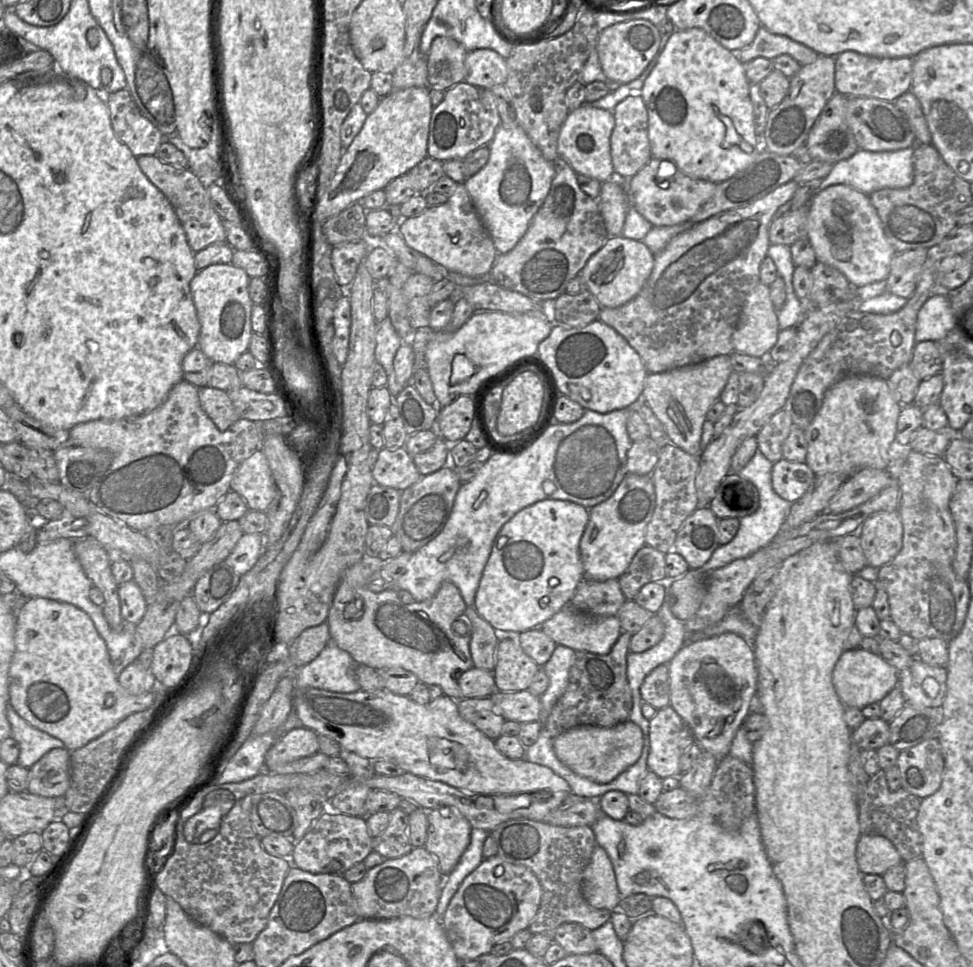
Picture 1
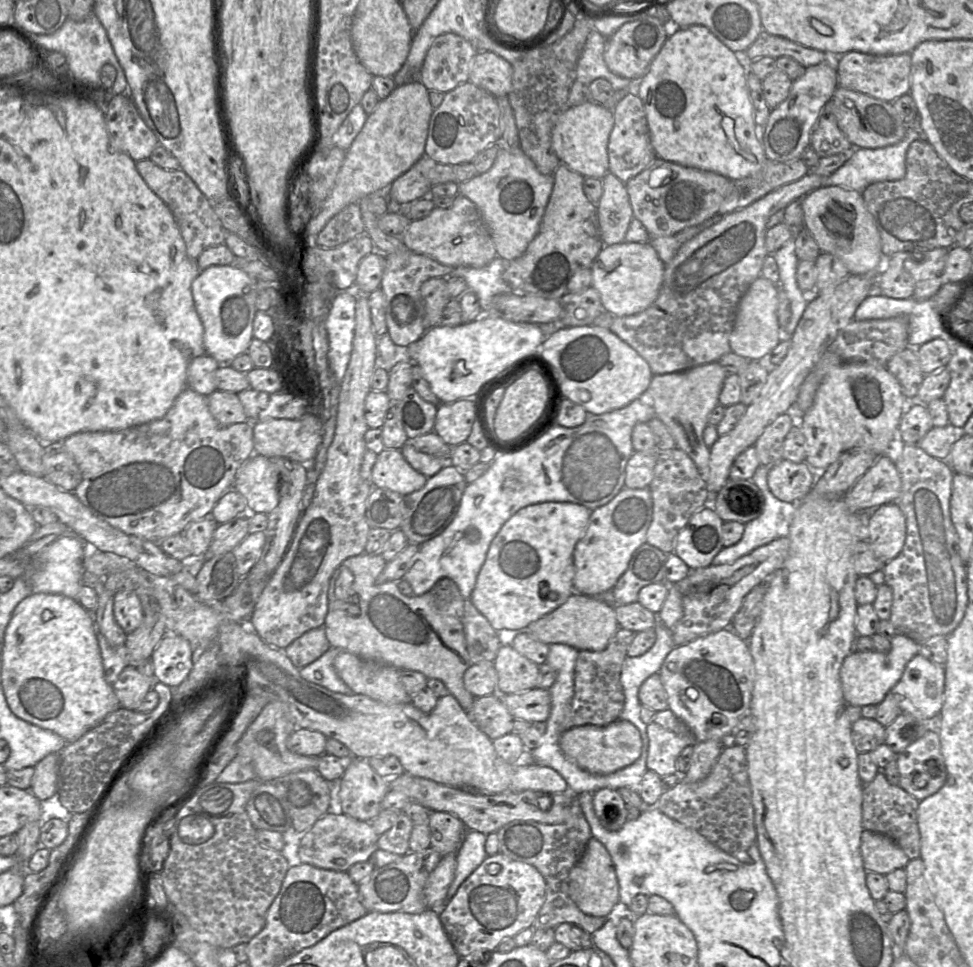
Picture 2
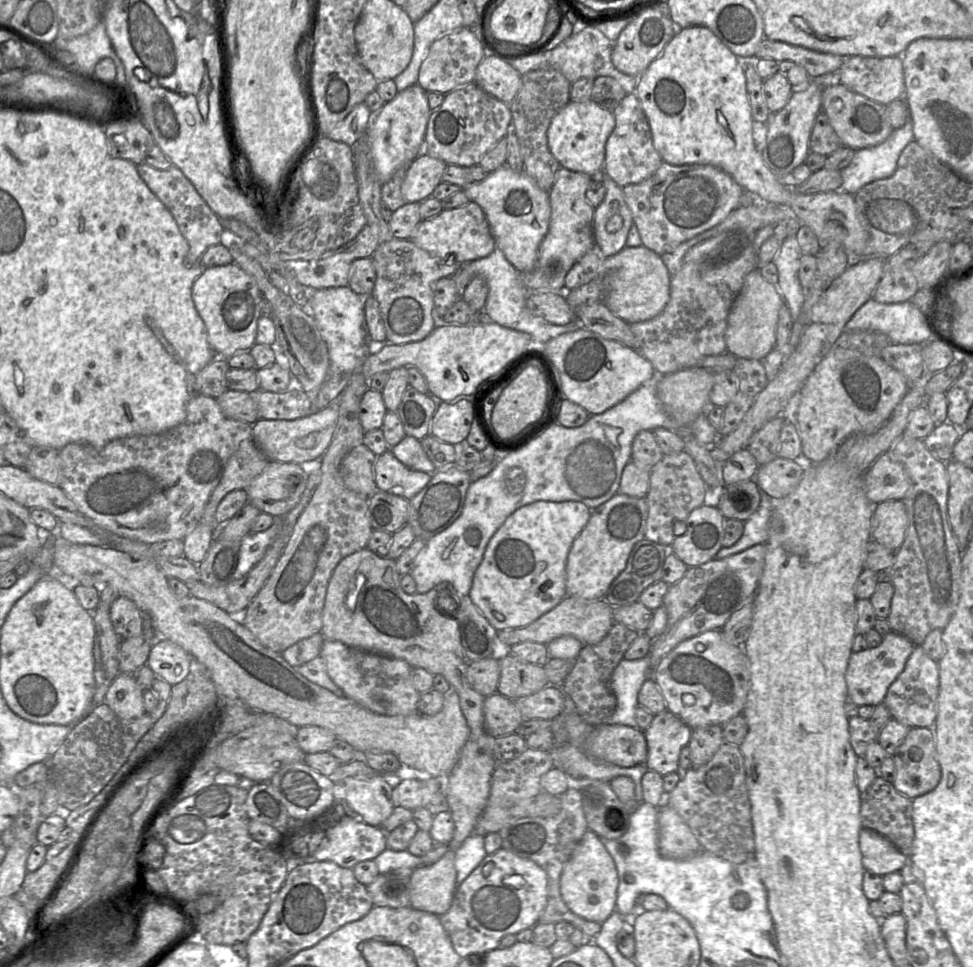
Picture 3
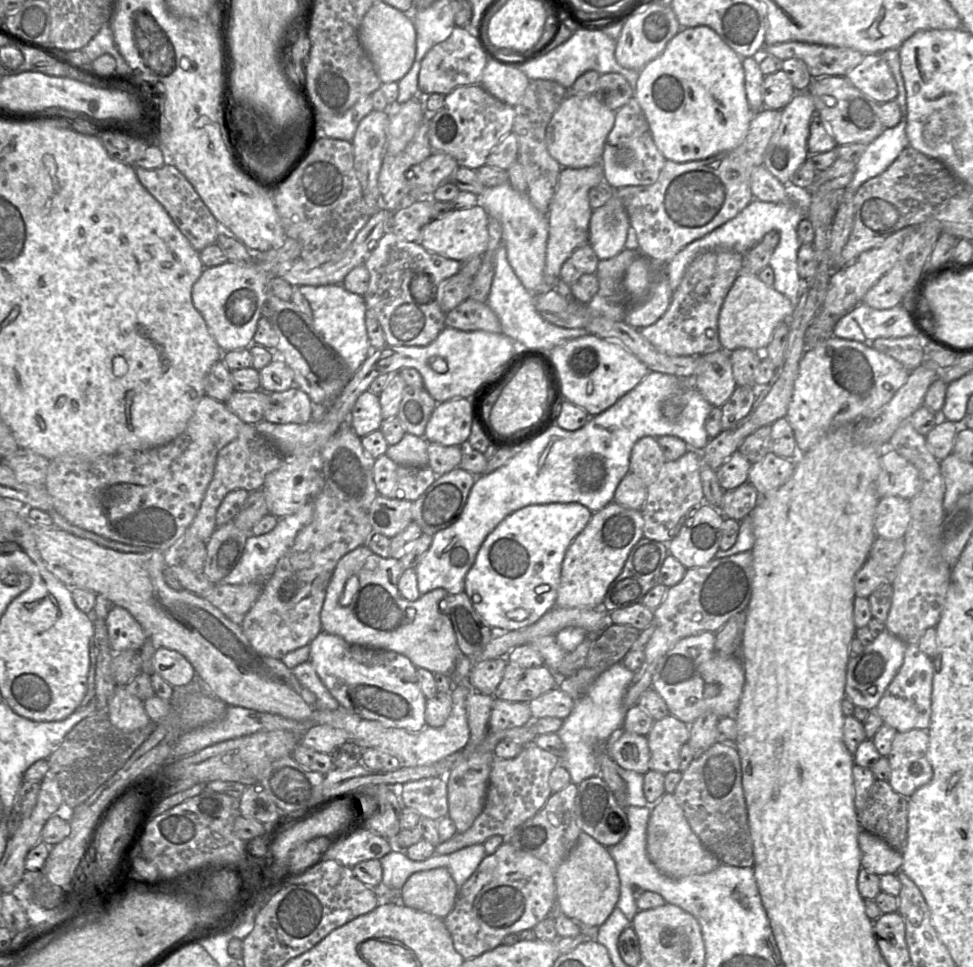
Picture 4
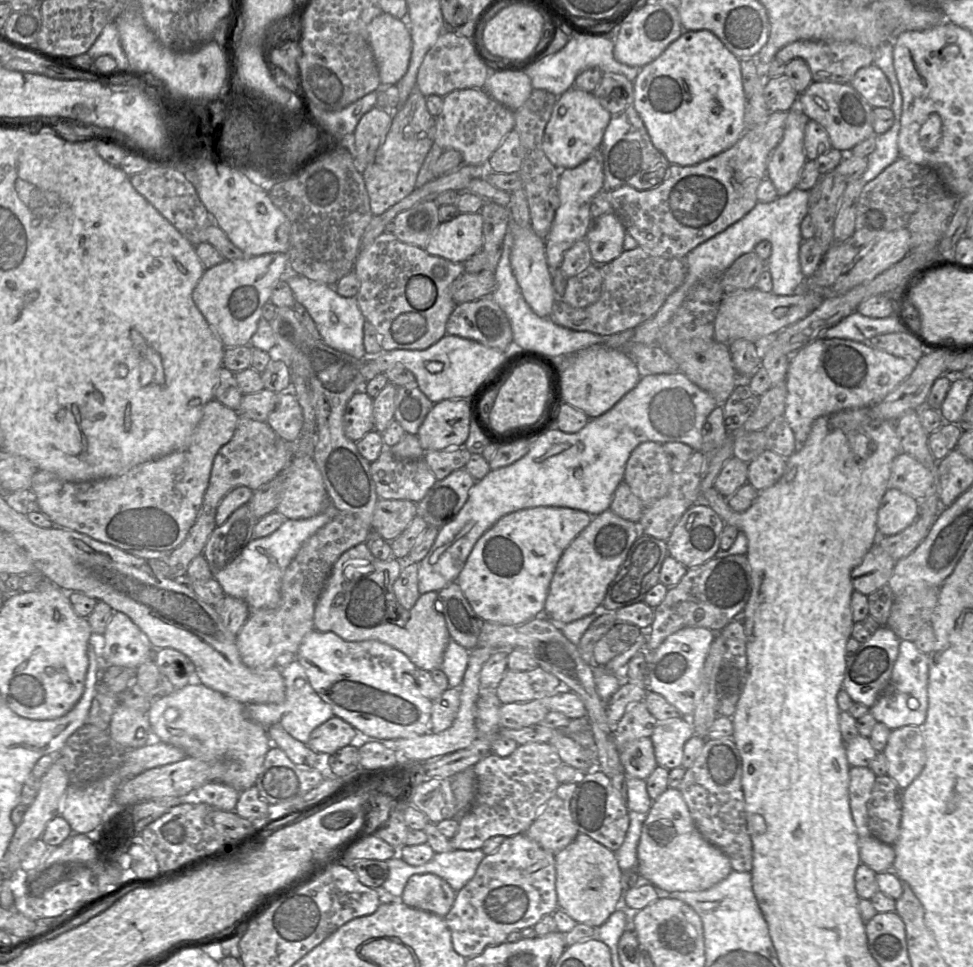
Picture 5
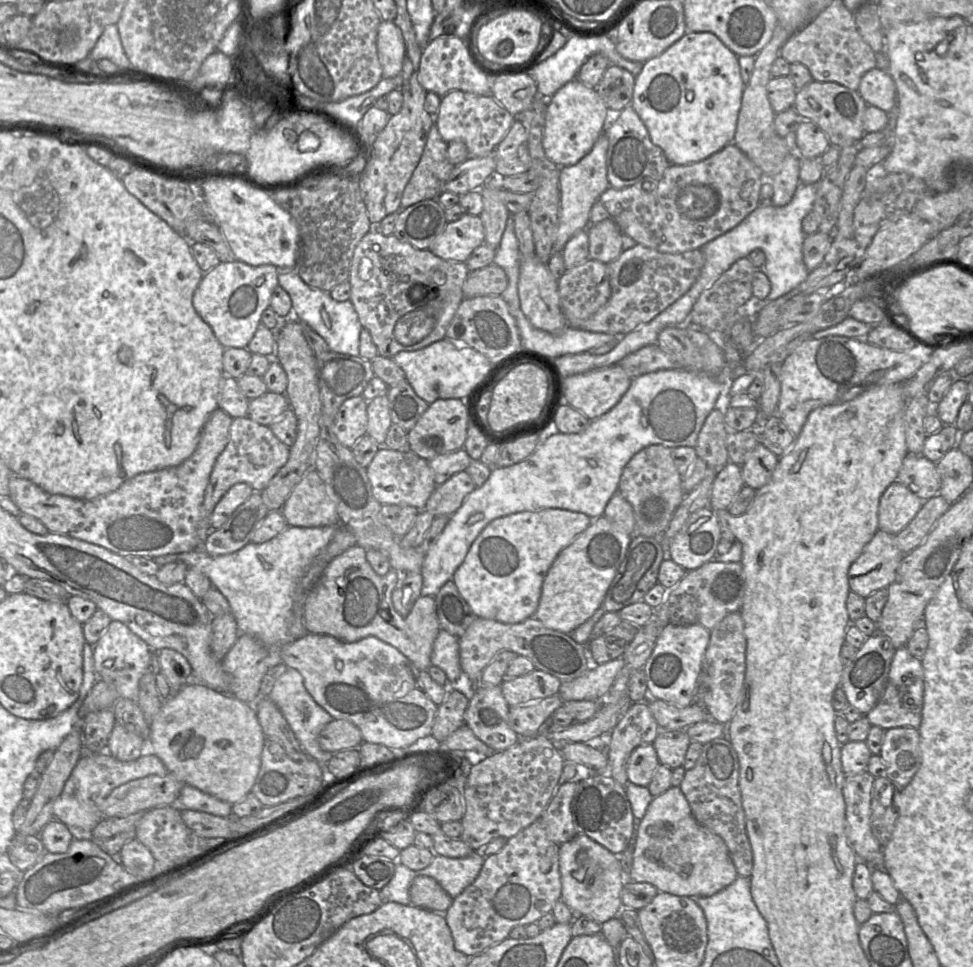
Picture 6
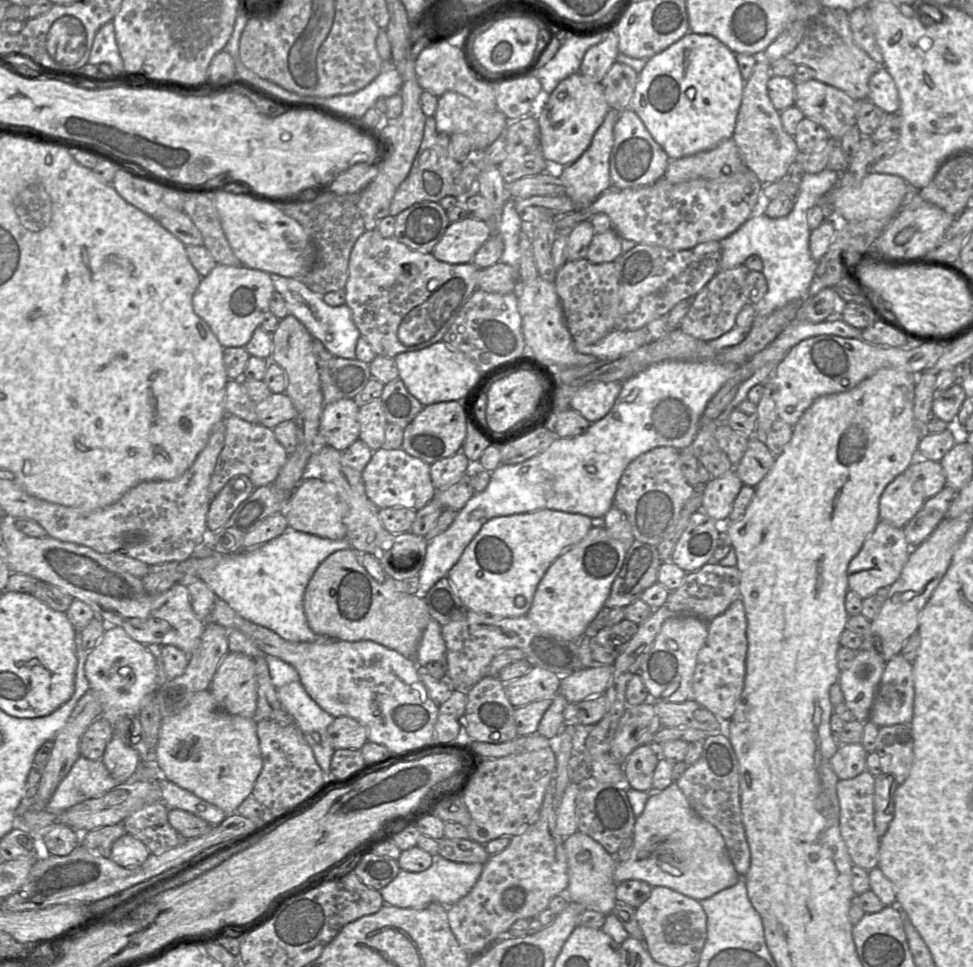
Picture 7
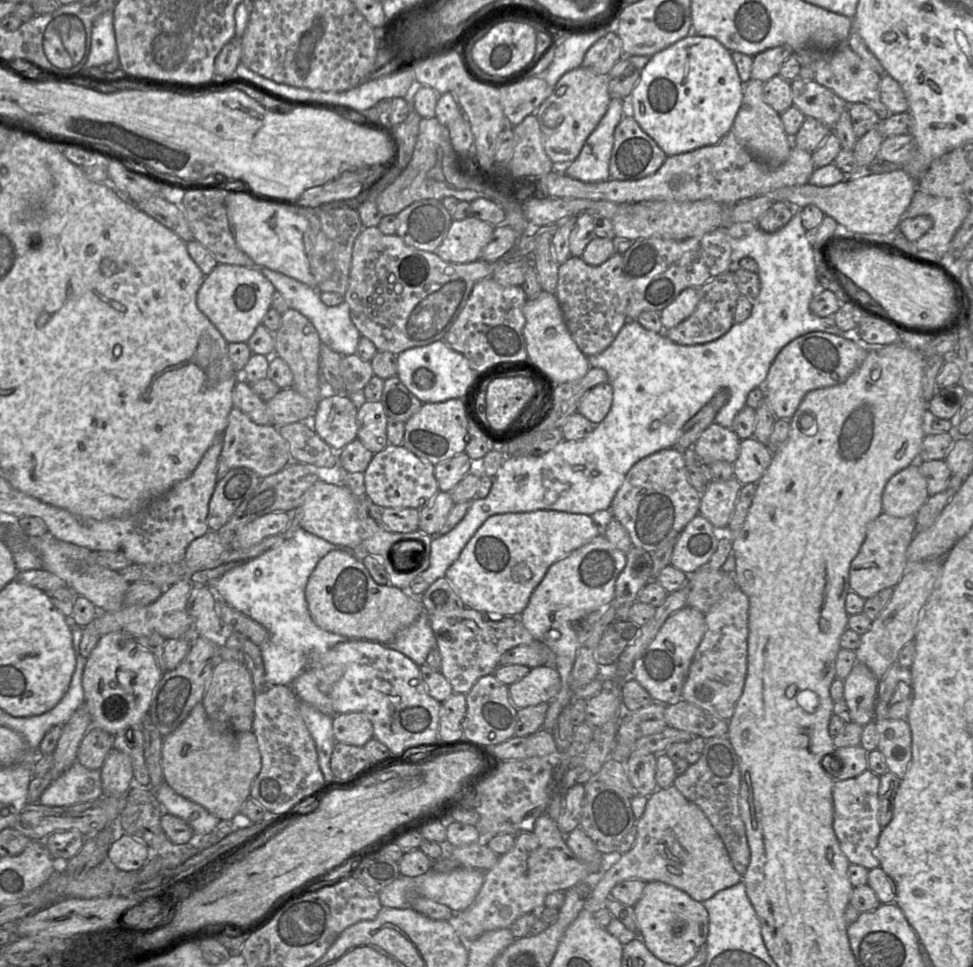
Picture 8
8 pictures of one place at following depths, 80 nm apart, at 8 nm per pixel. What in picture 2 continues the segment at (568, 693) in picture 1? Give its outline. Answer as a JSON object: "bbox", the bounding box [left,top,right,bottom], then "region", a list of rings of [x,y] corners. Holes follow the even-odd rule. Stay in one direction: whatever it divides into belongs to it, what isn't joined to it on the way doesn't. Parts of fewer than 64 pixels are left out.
{"bbox":[569,627,636,727],"region":[[[619,627],[601,651],[580,650],[575,665],[574,694],[569,709],[569,727],[607,726],[620,719],[625,695],[621,671],[636,632]]]}

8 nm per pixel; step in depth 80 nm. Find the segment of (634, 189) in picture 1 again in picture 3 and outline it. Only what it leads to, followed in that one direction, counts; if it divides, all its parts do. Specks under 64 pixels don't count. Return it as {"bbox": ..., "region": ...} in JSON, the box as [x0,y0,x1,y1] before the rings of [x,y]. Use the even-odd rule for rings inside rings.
{"bbox":[623,160,745,256],"region":[[[662,160],[655,174],[638,184],[623,187],[623,195],[631,211],[643,246],[662,256],[681,243],[720,224],[743,201],[745,190],[725,171],[708,164],[672,165]]]}

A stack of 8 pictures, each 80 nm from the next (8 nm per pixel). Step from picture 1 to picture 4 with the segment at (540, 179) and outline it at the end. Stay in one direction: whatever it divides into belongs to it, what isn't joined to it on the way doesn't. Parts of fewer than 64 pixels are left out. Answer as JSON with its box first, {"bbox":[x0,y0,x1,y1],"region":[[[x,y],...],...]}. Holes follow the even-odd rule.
{"bbox":[477,182,554,295],"region":[[[509,182],[485,188],[477,199],[478,205],[484,208],[488,216],[500,222],[508,263],[523,286],[533,295],[554,289],[545,284],[544,277],[549,230],[547,215],[540,213],[532,205],[527,194],[514,190]]]}

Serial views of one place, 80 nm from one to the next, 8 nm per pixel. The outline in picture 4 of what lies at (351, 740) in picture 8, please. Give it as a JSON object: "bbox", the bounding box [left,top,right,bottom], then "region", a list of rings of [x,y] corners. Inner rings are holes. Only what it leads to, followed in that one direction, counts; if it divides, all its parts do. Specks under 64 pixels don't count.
{"bbox":[299,724,349,754],"region":[[[324,724],[309,728],[299,738],[299,743],[320,753],[331,754],[348,740],[349,735],[345,730]]]}

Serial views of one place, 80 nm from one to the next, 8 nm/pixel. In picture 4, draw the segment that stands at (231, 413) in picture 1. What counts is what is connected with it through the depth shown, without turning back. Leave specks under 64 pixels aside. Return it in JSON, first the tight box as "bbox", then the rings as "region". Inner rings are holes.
{"bbox":[225,391,268,424],"region":[[[234,391],[225,403],[244,423],[256,424],[264,420],[264,411],[268,403],[268,393]]]}

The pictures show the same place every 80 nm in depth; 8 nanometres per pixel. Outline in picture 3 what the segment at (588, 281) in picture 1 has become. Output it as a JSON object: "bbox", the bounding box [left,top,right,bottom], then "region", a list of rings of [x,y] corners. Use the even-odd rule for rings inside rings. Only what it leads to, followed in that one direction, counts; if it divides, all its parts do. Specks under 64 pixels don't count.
{"bbox":[598,245,671,324],"region":[[[643,245],[626,246],[613,256],[602,257],[598,280],[602,288],[603,303],[614,315],[628,324],[658,316],[670,299],[671,278],[668,269],[660,255]]]}

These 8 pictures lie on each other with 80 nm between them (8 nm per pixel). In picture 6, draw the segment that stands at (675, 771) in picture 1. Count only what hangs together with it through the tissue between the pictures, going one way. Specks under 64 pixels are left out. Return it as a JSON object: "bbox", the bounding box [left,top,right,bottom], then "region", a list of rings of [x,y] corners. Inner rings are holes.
{"bbox":[652,730,690,769],"region":[[[661,730],[652,744],[660,764],[674,769],[683,766],[690,742],[686,730]]]}

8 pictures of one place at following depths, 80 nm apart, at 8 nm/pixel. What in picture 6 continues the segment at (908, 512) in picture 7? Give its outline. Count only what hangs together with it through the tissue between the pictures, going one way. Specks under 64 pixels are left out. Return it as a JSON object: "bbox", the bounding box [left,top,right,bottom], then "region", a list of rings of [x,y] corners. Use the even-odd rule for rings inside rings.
{"bbox":[878,481,923,535],"region":[[[895,481],[883,492],[878,507],[878,528],[896,535],[916,516],[923,500]]]}

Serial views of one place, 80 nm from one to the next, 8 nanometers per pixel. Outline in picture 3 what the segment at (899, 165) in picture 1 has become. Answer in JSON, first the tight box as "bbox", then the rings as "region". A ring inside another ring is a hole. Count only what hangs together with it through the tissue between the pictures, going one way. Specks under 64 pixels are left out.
{"bbox":[840,118,913,195],"region":[[[908,118],[903,126],[893,130],[890,136],[881,144],[856,150],[851,163],[840,171],[842,176],[841,190],[854,195],[871,182],[891,177],[896,171],[901,152],[913,140],[913,125],[911,119]]]}

